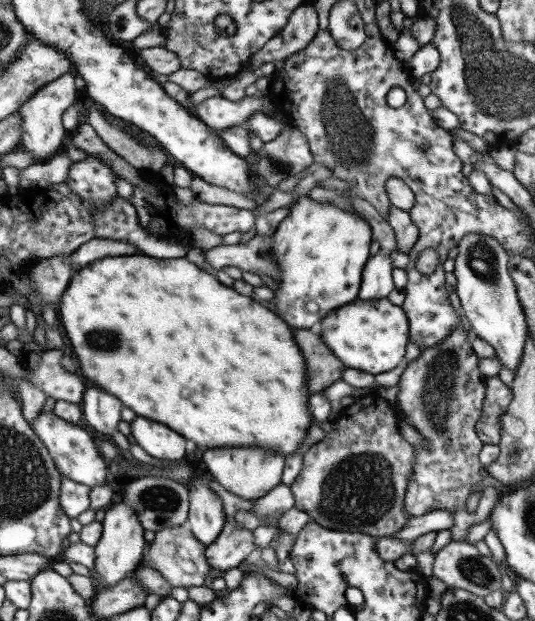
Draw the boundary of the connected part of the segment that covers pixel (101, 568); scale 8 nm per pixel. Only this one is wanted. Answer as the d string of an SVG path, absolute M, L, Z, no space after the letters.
M123 498L106 508L101 520L100 538L94 545L94 571L100 579L100 584L95 585L96 588L110 587L120 579L128 578L141 563L147 544L142 538L143 530L132 505L128 505Z

